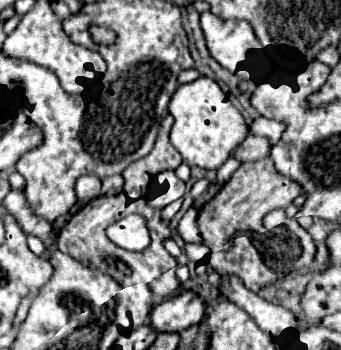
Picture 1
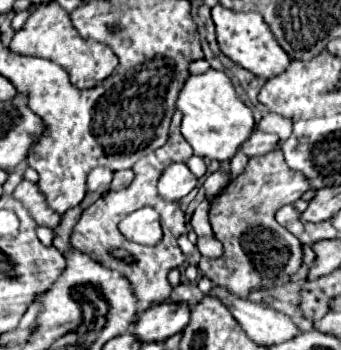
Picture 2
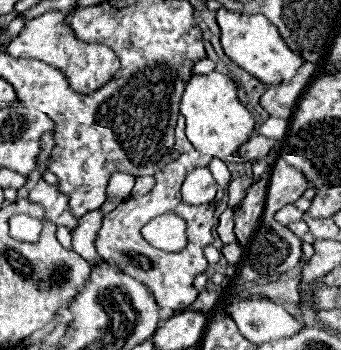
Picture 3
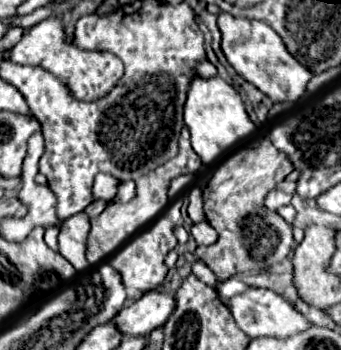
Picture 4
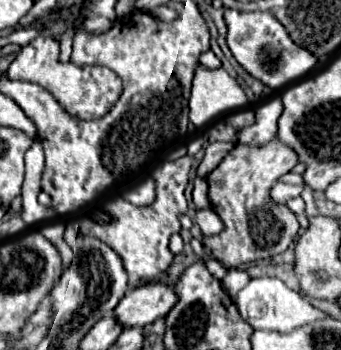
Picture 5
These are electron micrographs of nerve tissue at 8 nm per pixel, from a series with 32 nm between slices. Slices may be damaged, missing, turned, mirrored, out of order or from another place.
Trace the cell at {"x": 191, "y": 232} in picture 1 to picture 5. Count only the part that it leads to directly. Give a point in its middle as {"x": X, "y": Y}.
{"x": 201, "y": 199}

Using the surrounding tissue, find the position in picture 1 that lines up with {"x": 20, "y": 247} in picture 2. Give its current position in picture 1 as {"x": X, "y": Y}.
{"x": 9, "y": 253}

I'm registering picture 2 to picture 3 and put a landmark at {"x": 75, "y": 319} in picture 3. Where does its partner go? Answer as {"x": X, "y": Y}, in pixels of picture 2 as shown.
{"x": 50, "y": 312}

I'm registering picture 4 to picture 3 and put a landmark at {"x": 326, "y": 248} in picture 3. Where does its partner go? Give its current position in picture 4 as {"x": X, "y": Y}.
{"x": 315, "y": 234}

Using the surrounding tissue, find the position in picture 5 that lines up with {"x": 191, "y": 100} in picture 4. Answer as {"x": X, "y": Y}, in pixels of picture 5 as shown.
{"x": 196, "y": 95}

